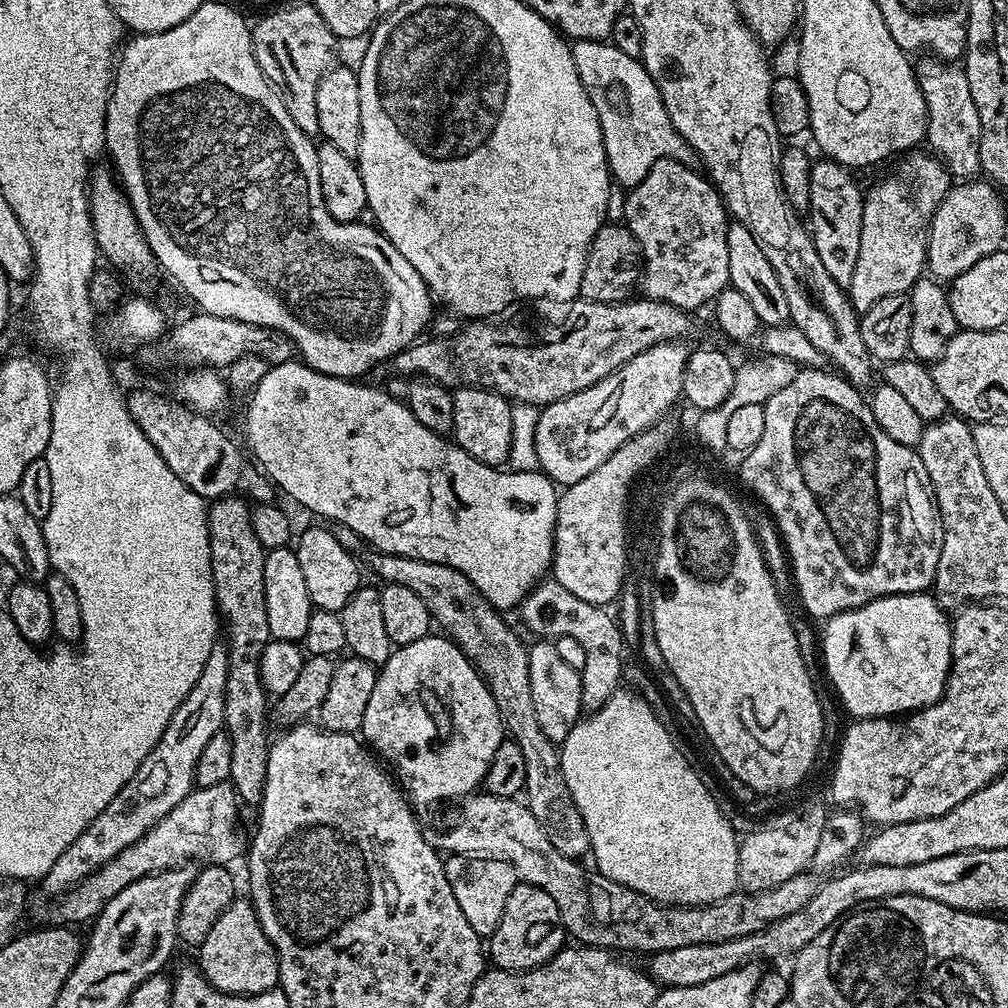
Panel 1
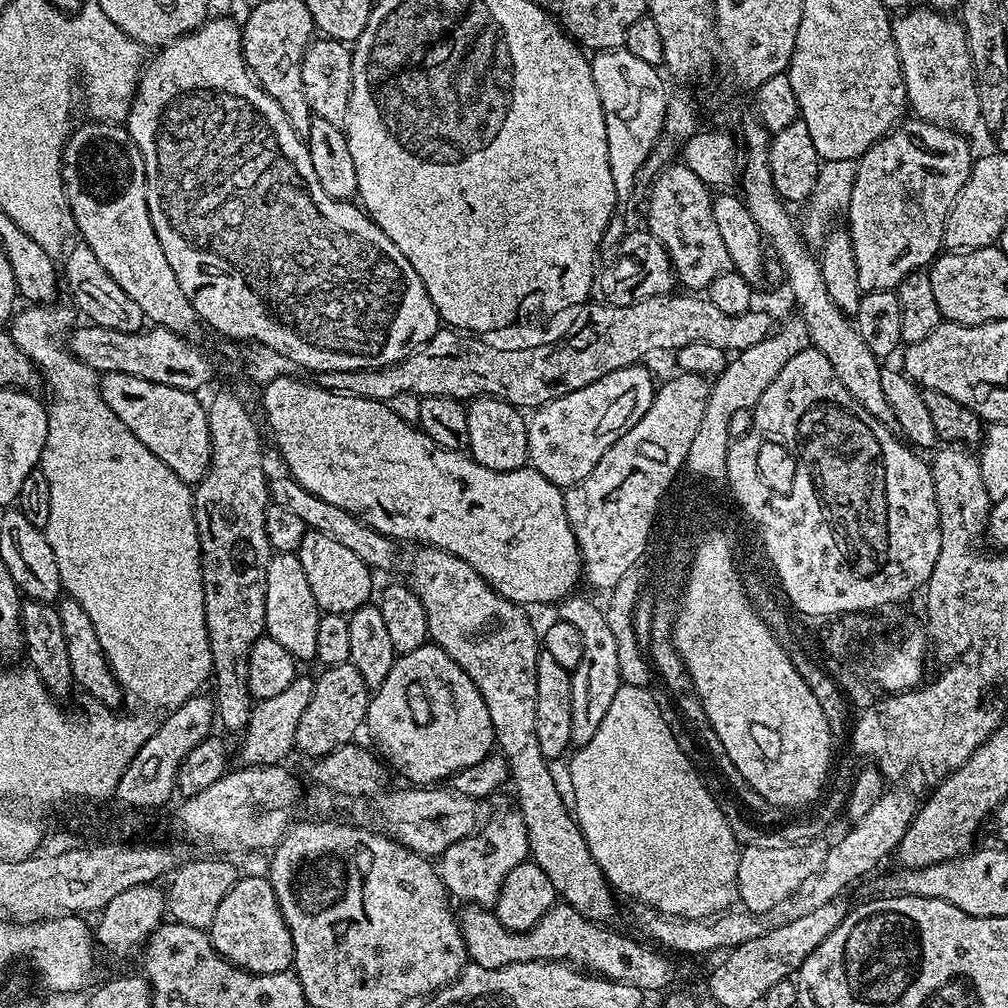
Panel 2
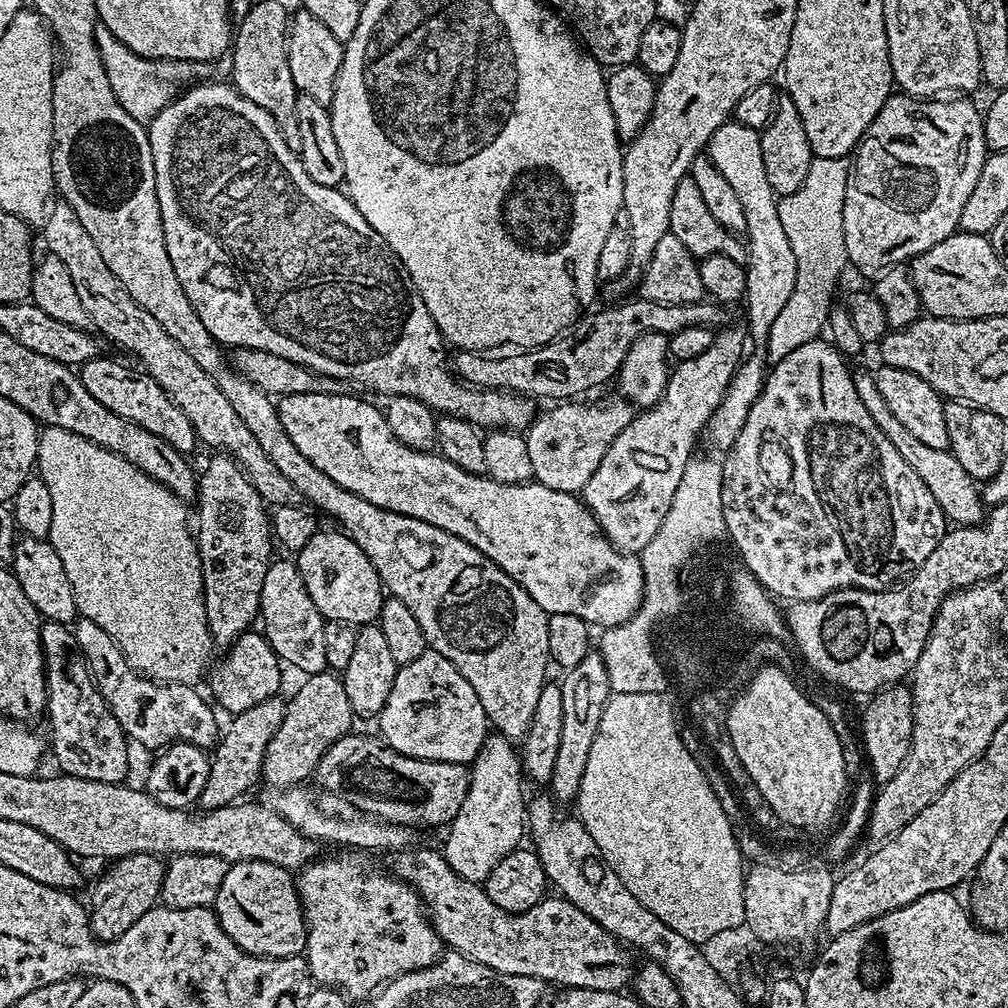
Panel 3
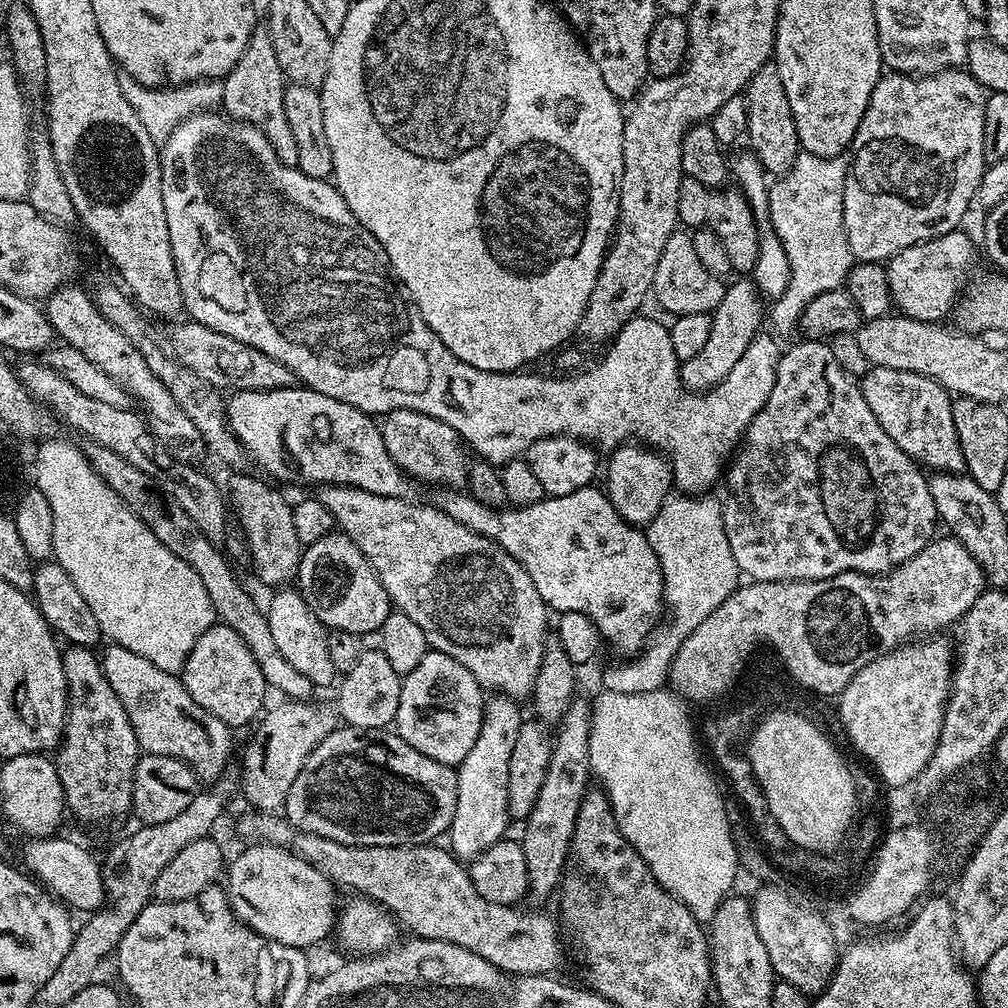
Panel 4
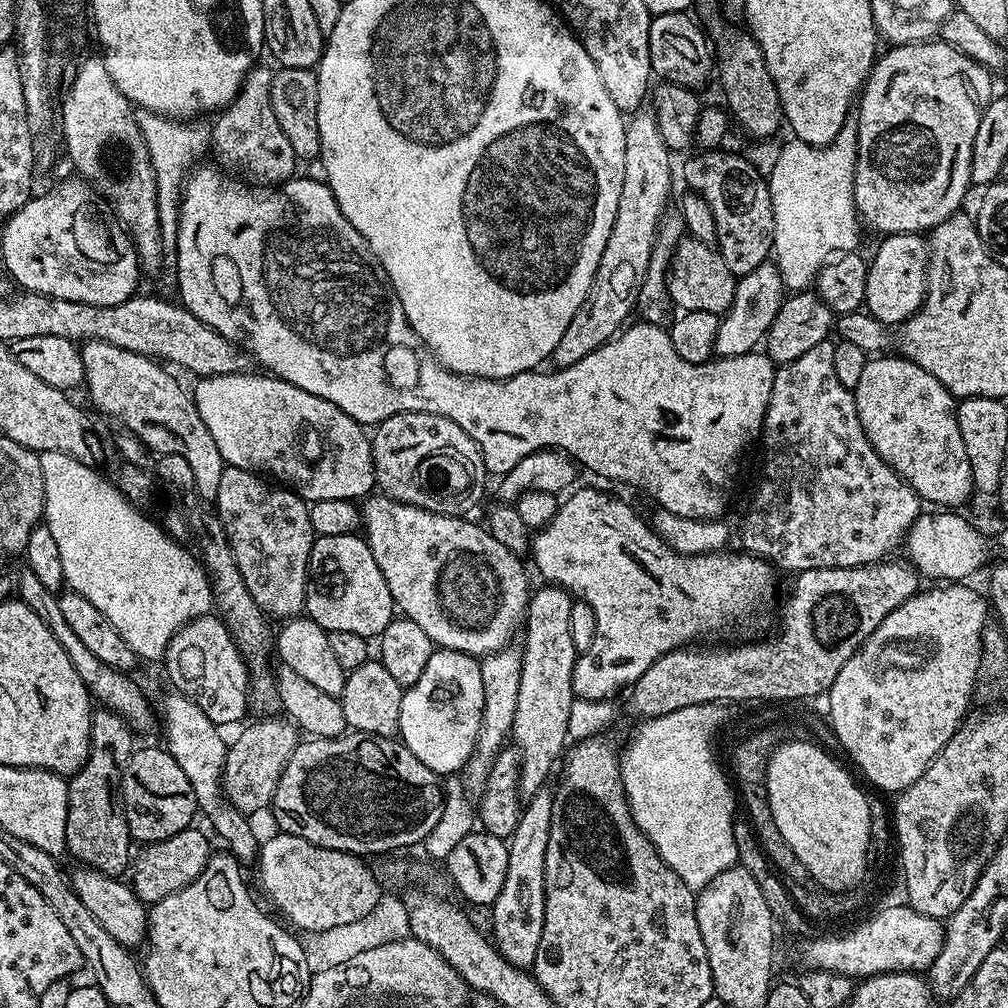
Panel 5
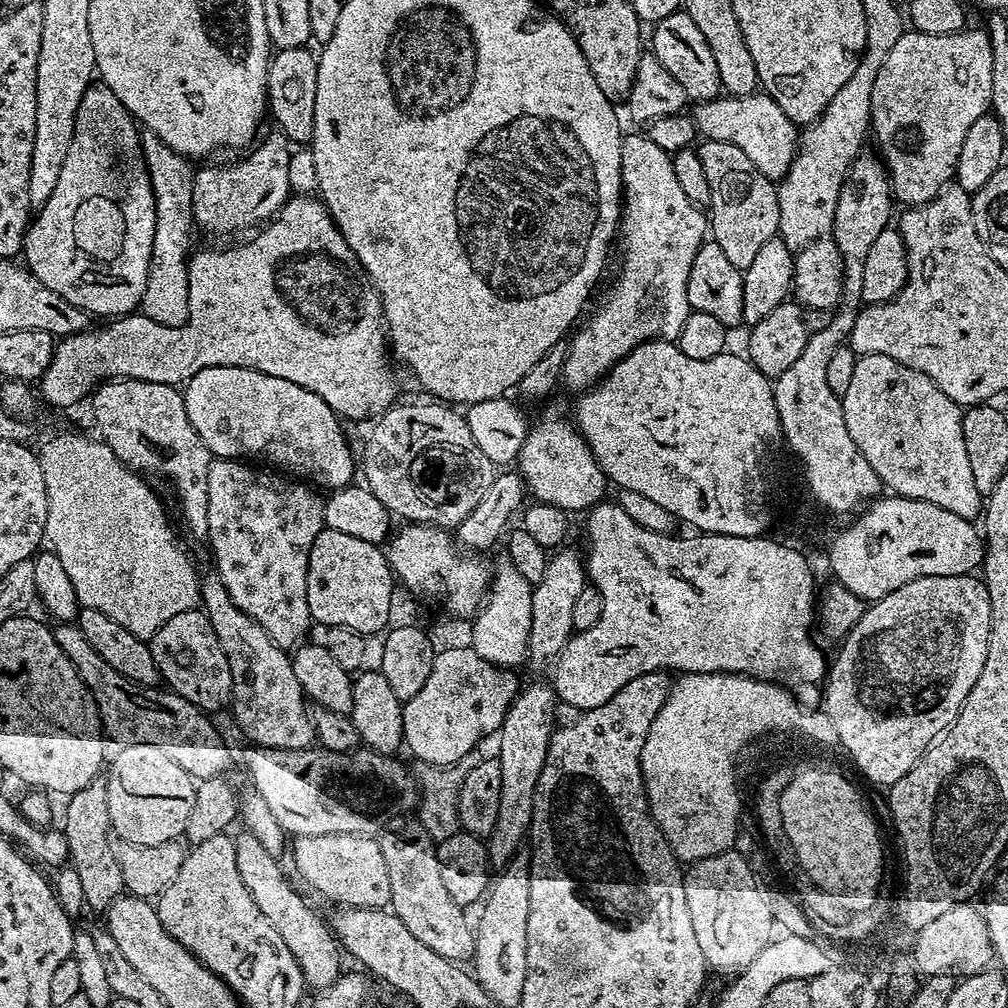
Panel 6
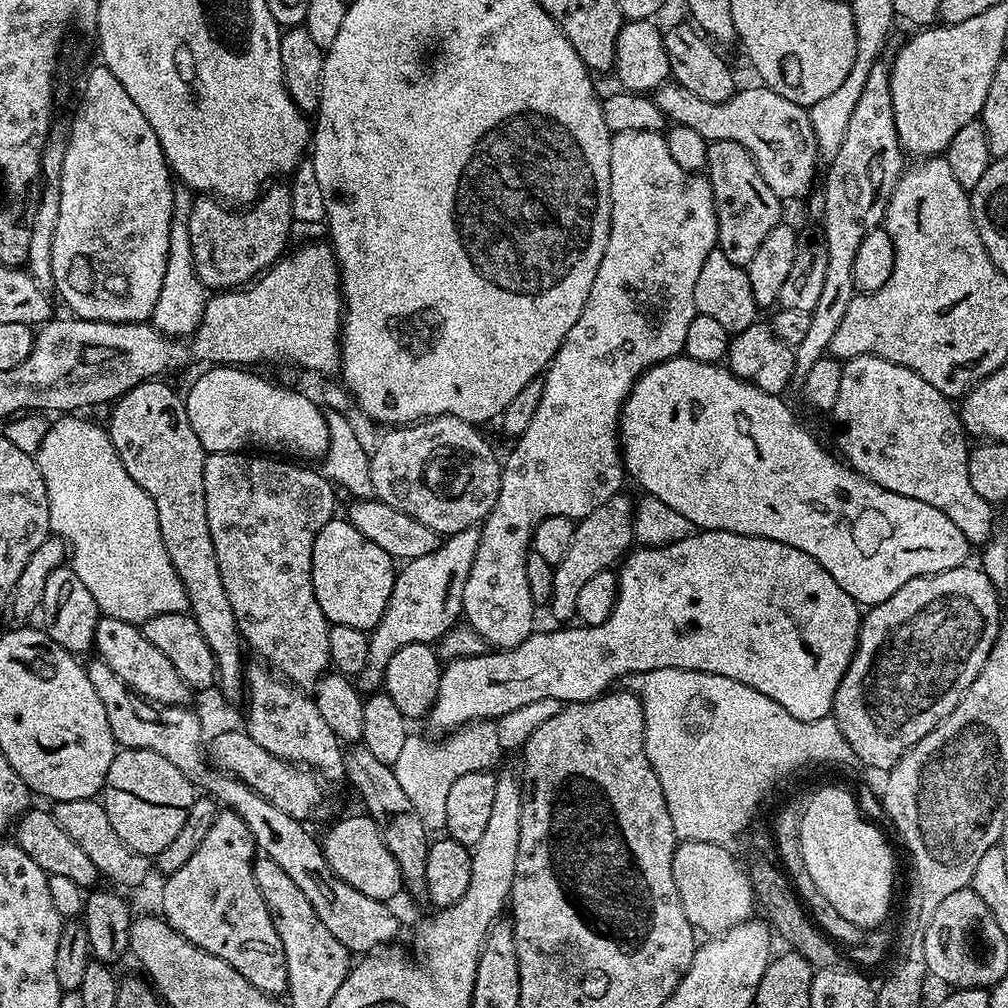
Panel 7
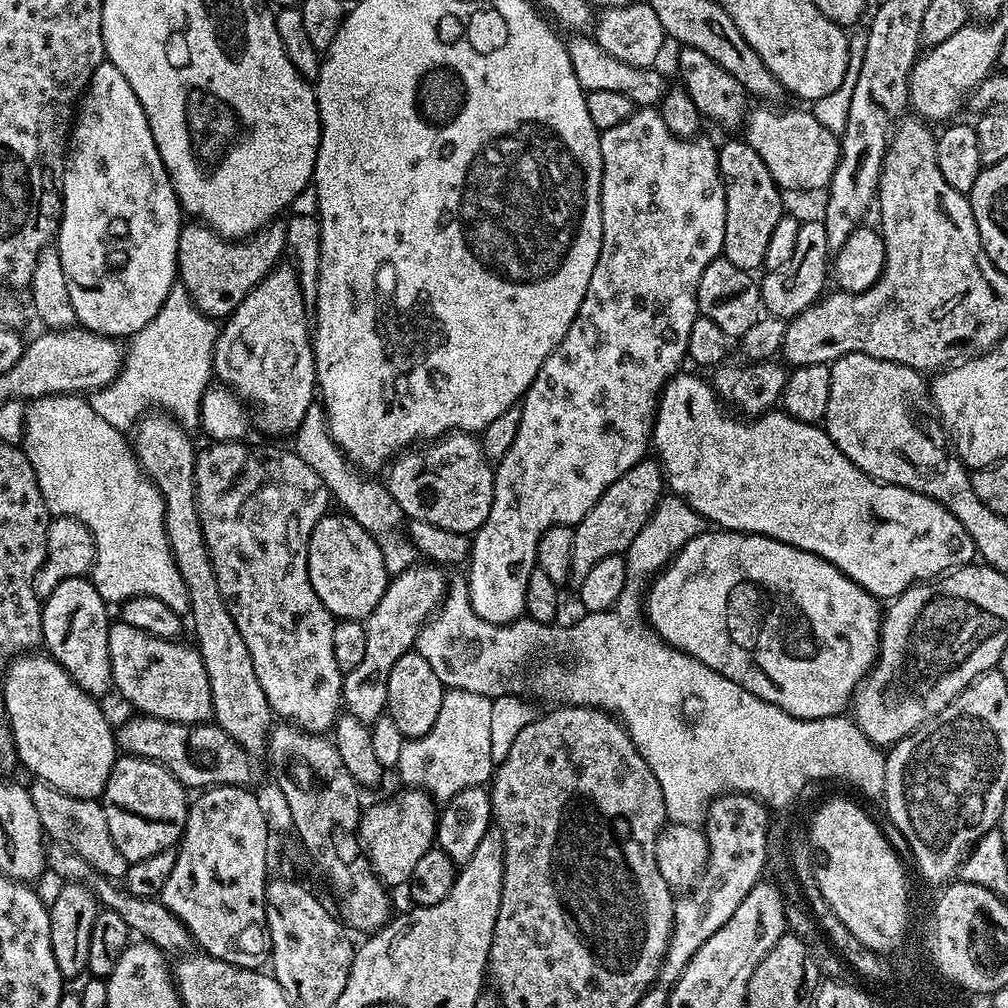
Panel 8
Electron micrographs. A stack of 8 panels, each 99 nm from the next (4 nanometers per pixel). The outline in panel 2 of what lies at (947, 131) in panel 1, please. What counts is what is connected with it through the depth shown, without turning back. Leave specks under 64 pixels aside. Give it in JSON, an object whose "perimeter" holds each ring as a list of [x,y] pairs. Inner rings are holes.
{"perimeter":[[[917,6],[899,13],[900,17],[892,20],[892,37],[894,46],[898,50],[898,58],[902,66],[908,108],[919,119],[929,120],[931,124],[941,124],[961,134],[971,133],[975,124],[981,123],[980,107],[978,106],[978,90],[972,69],[972,59],[968,53],[968,36],[964,32],[964,25],[955,15],[945,14],[934,8]]]}

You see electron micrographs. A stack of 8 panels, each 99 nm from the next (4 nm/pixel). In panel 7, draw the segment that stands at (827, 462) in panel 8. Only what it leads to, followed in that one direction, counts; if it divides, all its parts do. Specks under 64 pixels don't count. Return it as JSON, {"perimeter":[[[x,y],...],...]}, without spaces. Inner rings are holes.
{"perimeter":[[[678,355],[672,360],[661,364],[654,364],[647,368],[636,380],[632,393],[624,401],[624,411],[620,413],[620,447],[624,457],[624,466],[629,477],[632,476],[644,487],[643,491],[649,496],[656,496],[666,506],[678,510],[682,518],[686,518],[697,529],[710,532],[733,532],[743,536],[761,536],[774,542],[782,542],[810,554],[854,598],[861,606],[871,606],[886,602],[906,582],[919,576],[933,576],[946,570],[954,570],[965,563],[964,560],[970,551],[968,539],[942,514],[942,510],[934,510],[934,506],[926,506],[926,502],[918,502],[918,498],[906,498],[902,494],[894,494],[872,480],[868,480],[859,472],[852,471],[851,467],[835,451],[827,452],[806,429],[800,425],[800,420],[783,404],[780,396],[766,394],[753,384],[739,380],[727,367],[720,364],[707,364],[692,360],[686,355]]]}

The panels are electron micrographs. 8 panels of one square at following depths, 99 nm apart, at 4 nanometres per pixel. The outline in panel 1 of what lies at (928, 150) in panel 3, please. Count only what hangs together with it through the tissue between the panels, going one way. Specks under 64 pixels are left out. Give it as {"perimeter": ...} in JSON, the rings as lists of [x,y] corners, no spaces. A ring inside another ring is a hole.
{"perimeter":[[[913,150],[907,154],[901,155],[895,161],[896,169],[890,176],[884,176],[872,189],[864,192],[864,205],[862,206],[862,246],[858,246],[858,266],[854,270],[854,282],[850,282],[847,288],[848,298],[852,301],[852,307],[857,313],[864,313],[870,310],[870,306],[874,306],[874,302],[879,302],[882,298],[890,298],[890,294],[905,294],[914,286],[914,282],[921,279],[922,273],[926,268],[928,259],[928,231],[932,225],[934,214],[938,210],[938,206],[942,202],[942,198],[947,194],[950,187],[950,173],[940,159],[935,155],[929,154],[927,151]]]}

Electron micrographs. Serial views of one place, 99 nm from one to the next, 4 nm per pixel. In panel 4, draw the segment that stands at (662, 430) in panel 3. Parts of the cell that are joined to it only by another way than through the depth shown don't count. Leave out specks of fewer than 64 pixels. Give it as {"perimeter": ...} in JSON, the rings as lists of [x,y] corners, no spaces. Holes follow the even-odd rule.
{"perimeter":[[[736,278],[733,284],[729,283],[722,294],[722,302],[710,314],[710,338],[699,354],[694,358],[683,361],[680,365],[680,379],[689,390],[707,390],[716,387],[730,370],[746,354],[746,346],[754,342],[754,338],[761,335],[760,323],[766,320],[766,300],[761,296],[759,288],[748,278]],[[632,442],[613,451],[609,456],[612,457],[608,460],[608,500],[627,524],[647,526],[654,514],[658,514],[662,502],[670,495],[673,487],[669,461],[659,451],[647,446],[637,446]]]}

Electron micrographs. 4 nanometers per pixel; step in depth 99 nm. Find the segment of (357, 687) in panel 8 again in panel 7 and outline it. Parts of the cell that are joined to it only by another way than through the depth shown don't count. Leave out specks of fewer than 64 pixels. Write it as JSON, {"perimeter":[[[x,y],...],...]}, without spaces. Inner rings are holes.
{"perimeter":[[[479,527],[455,532],[434,550],[434,554],[425,554],[422,558],[409,560],[397,571],[396,581],[390,590],[390,602],[386,602],[386,610],[382,614],[382,618],[370,632],[370,658],[368,665],[358,677],[358,687],[361,693],[371,694],[383,685],[386,666],[390,662],[390,658],[394,658],[394,654],[398,654],[398,650],[402,650],[402,646],[435,645],[447,632],[451,632],[453,628],[457,627],[464,610],[466,578],[470,578],[470,566],[474,566],[474,554],[478,554],[479,541]]]}

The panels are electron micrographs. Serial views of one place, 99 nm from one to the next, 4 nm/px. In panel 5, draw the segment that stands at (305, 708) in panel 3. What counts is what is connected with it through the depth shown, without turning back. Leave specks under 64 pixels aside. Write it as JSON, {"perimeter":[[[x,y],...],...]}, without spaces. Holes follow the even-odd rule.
{"perimeter":[[[268,716],[257,720],[260,721],[248,725],[234,742],[229,743],[221,780],[224,795],[247,816],[265,811],[271,805],[281,772],[300,741],[297,727],[287,719]]]}

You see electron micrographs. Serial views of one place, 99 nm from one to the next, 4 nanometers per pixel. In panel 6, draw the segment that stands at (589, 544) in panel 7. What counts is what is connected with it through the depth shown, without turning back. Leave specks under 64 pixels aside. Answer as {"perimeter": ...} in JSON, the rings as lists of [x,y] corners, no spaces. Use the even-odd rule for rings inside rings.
{"perimeter":[[[556,550],[548,557],[546,574],[532,590],[530,610],[530,638],[528,656],[536,660],[555,661],[556,655],[566,646],[574,634],[574,606],[586,587],[586,560],[576,552]]]}

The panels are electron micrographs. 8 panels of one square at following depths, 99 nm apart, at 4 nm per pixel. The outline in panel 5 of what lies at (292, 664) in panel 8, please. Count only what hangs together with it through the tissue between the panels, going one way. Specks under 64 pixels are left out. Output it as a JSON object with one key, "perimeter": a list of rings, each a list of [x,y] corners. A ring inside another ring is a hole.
{"perimeter":[[[226,466],[222,470],[222,480],[218,482],[214,507],[216,515],[219,516],[222,526],[226,530],[226,538],[230,542],[230,550],[234,552],[234,562],[238,562],[238,571],[242,574],[242,582],[246,582],[246,590],[250,590],[250,594],[254,594],[254,602],[258,602],[258,606],[262,609],[265,616],[269,618],[275,618],[275,616],[280,616],[279,618],[295,618],[301,615],[304,612],[308,563],[310,562],[310,550],[312,549],[312,541],[314,539],[314,533],[310,526],[310,514],[308,513],[309,505],[306,501],[295,490],[287,486],[281,486],[263,475],[247,468],[229,468]]]}

